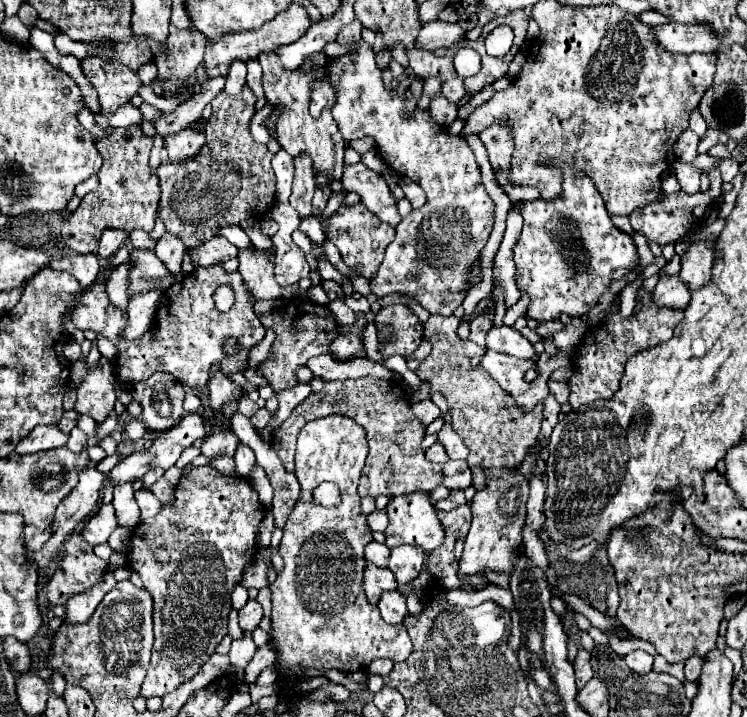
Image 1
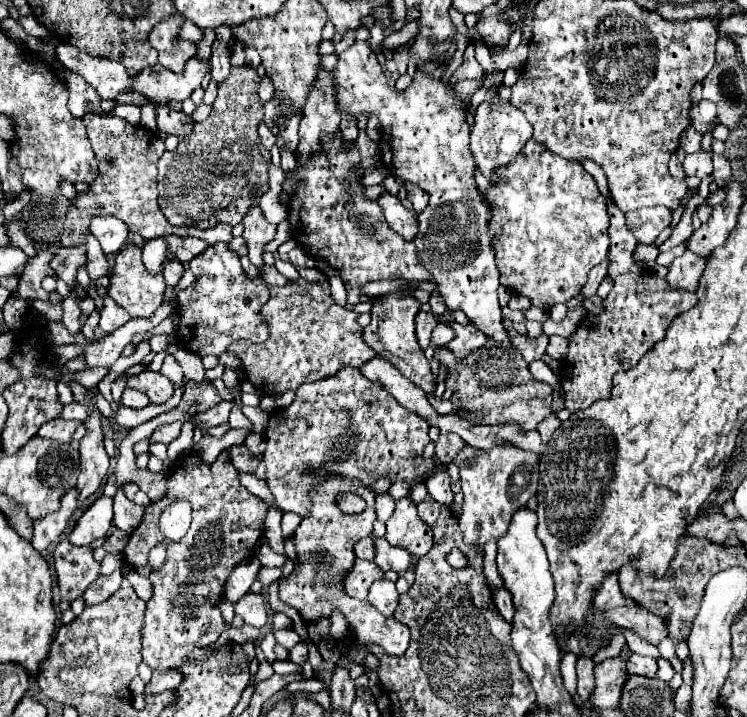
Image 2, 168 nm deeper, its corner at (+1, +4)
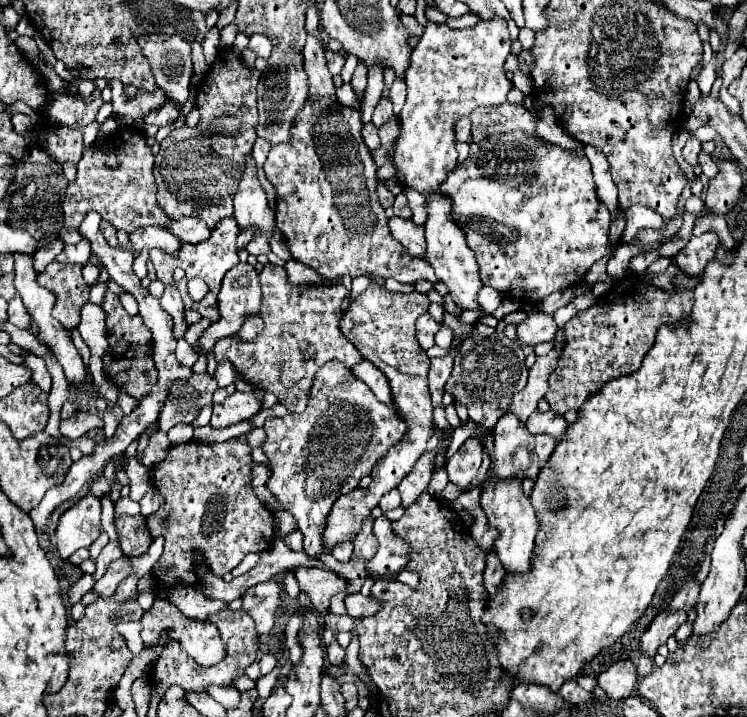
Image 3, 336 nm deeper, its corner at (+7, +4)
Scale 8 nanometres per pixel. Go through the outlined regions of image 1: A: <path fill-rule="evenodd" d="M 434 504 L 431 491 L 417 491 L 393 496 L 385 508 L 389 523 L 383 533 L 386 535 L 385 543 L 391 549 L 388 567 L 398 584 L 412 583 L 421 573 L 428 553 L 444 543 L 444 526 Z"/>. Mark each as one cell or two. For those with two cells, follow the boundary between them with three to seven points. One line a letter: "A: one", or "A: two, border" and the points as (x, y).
A: two, border (390, 548), (401, 543), (412, 543), (419, 545), (427, 553)

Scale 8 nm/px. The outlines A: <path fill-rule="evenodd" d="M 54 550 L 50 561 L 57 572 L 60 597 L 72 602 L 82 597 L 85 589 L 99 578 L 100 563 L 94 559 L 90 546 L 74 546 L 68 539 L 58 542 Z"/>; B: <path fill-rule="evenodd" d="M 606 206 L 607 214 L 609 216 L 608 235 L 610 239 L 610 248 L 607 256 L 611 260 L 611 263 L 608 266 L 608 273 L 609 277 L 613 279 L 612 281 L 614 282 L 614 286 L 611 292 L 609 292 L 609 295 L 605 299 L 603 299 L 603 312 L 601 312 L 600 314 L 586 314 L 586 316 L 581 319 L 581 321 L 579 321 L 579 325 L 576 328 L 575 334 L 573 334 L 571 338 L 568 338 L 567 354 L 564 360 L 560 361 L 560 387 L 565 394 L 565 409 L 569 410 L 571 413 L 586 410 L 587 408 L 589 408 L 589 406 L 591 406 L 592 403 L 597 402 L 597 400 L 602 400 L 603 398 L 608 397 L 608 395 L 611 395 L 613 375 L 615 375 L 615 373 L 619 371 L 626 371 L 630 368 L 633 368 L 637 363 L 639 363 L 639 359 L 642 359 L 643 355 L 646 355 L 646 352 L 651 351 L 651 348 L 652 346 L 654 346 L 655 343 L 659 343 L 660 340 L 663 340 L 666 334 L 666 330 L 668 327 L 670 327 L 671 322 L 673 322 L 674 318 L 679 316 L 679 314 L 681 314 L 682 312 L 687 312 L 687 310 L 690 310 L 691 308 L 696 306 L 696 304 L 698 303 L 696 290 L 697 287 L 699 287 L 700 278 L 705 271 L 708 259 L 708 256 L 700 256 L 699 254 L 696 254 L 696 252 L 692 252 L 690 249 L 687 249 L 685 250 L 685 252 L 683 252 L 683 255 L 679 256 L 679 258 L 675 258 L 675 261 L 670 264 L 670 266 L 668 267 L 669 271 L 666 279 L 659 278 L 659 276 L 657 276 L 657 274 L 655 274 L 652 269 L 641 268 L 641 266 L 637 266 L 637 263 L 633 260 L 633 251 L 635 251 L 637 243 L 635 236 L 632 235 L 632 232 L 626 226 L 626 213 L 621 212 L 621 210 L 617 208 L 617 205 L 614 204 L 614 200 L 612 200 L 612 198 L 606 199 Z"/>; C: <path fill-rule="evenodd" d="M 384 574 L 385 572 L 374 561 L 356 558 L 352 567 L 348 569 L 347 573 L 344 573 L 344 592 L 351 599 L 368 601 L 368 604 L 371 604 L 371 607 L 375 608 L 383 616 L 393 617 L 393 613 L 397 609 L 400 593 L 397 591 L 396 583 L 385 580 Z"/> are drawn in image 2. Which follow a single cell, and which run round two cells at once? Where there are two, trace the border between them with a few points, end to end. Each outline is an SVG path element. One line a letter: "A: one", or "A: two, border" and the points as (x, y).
A: one
B: two, border (666, 278), (675, 287), (686, 288), (695, 292)
C: two, border (383, 579), (377, 579), (367, 589), (366, 599)

